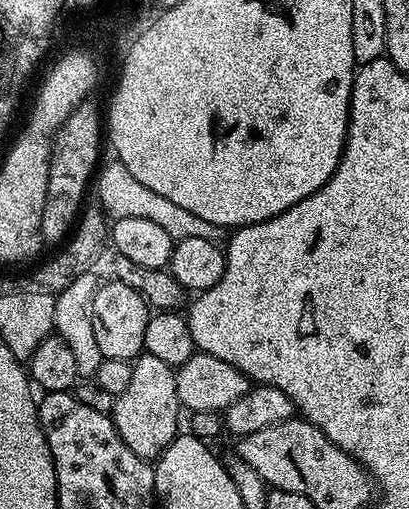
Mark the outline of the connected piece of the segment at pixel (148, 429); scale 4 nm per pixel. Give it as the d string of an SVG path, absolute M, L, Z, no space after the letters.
M147 353L141 354L132 363L130 385L121 395L115 396L116 403L110 410L112 424L116 432L130 445L133 453L138 457L155 461L159 459L178 434L176 426L180 423L182 408L176 392L176 373L173 367L166 365L166 361L158 361L158 357Z

